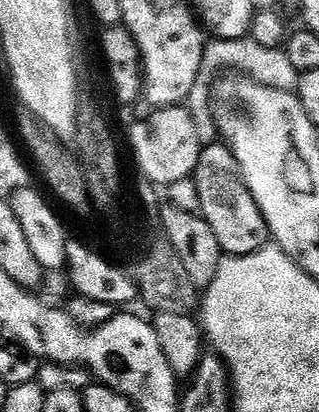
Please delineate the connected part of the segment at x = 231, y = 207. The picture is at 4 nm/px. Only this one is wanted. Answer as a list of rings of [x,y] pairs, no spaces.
[[[221,142],[203,146],[202,155],[198,158],[198,170],[194,172],[192,178],[199,189],[202,211],[208,225],[212,227],[212,232],[216,235],[219,245],[226,255],[251,255],[253,251],[259,251],[268,243],[268,232],[266,222],[248,189],[248,185],[242,180],[242,172],[238,170],[238,161],[234,152]]]

